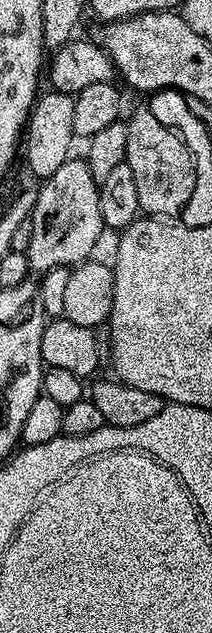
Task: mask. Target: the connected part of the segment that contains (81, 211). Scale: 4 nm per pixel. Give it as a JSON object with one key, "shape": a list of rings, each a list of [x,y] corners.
{"shape":[[[71,157],[49,179],[41,184],[35,209],[31,216],[33,232],[25,256],[29,259],[29,270],[44,273],[56,267],[69,267],[84,263],[97,247],[97,238],[103,232],[99,197],[101,192],[91,169],[84,158]]]}

